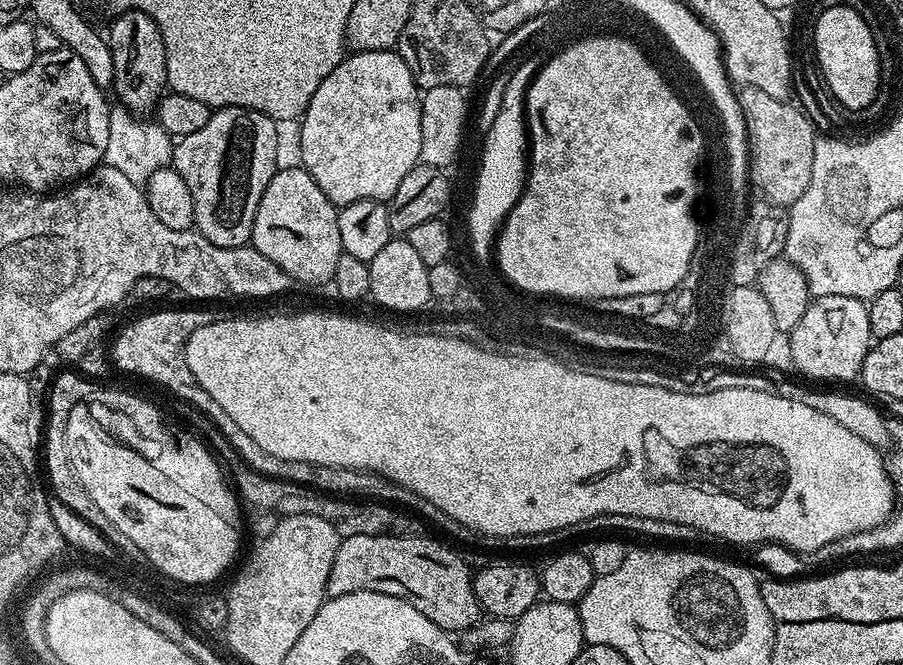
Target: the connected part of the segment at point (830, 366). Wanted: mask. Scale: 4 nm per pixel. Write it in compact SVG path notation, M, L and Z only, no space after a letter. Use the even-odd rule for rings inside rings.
M842 294L817 296L809 303L806 314L802 314L802 322L792 328L787 340L793 366L802 375L809 376L812 379L809 381L855 381L860 375L868 349L874 343L868 304L858 298L846 298Z

